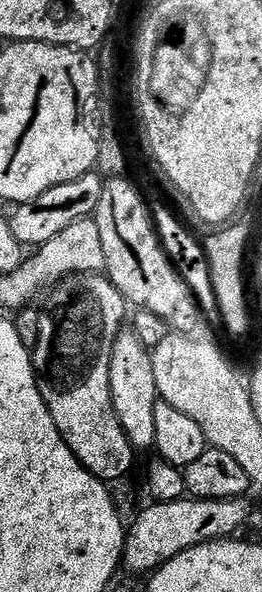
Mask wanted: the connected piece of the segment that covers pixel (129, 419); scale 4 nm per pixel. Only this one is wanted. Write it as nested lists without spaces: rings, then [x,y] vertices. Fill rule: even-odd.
[[[132,329],[122,330],[121,335],[115,341],[115,349],[111,349],[111,401],[115,413],[119,417],[119,425],[125,430],[125,436],[130,445],[135,449],[141,447],[152,448],[155,444],[155,405],[159,402],[157,386],[155,385],[155,369],[153,368],[153,356],[148,347],[139,339]]]

